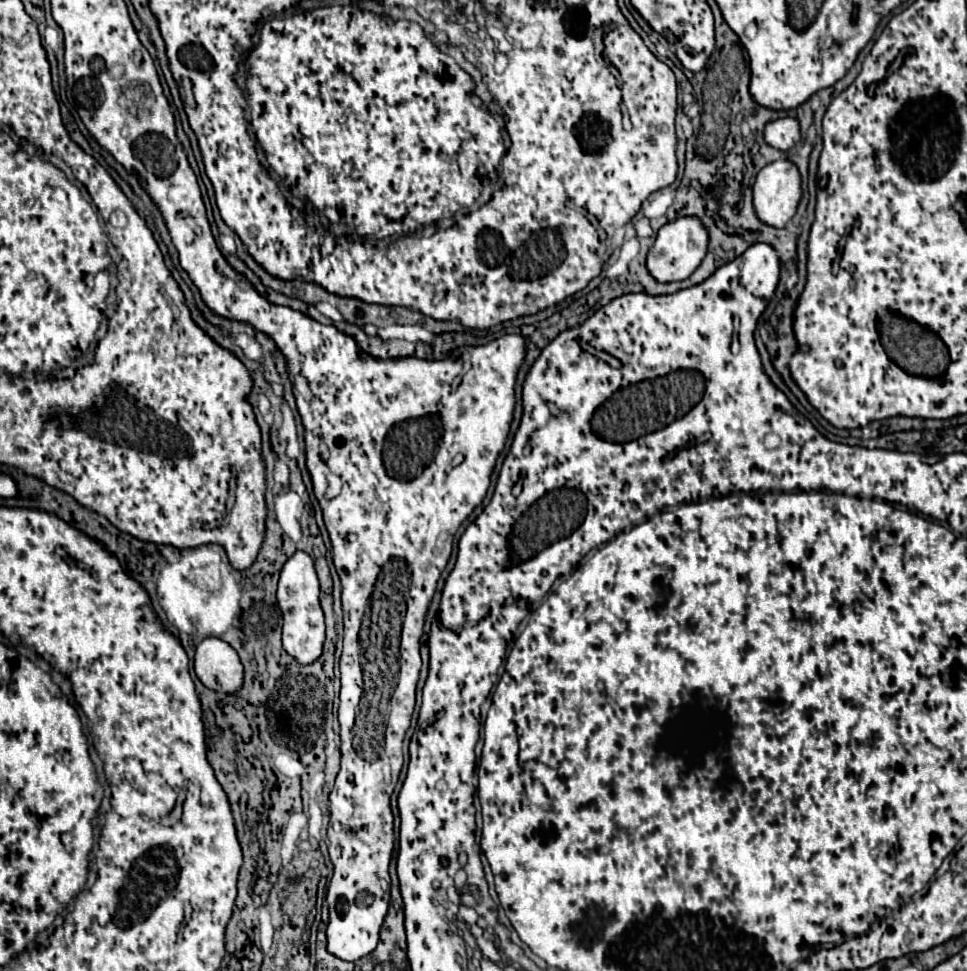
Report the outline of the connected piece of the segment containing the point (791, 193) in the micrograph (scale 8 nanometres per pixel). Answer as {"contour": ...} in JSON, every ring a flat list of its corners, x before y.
{"contour":[[790,159,768,163,754,183,754,209,760,221,784,227,796,213,802,197,802,179]]}

